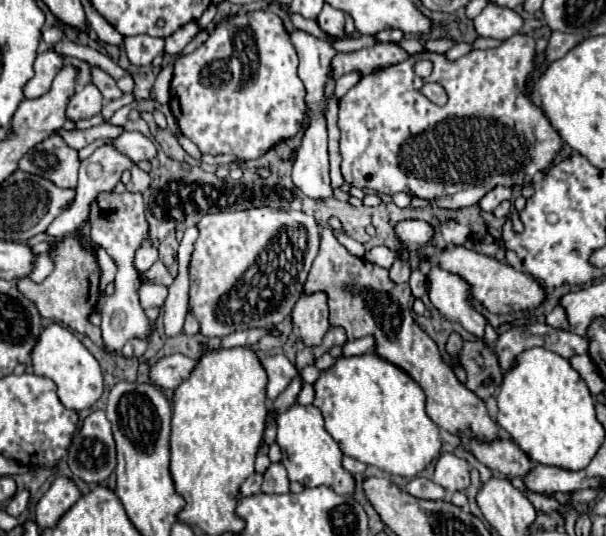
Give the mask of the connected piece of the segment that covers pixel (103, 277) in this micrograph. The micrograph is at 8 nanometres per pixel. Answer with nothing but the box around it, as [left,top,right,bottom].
[94,247,116,289]

